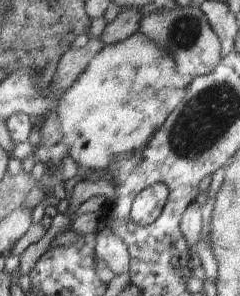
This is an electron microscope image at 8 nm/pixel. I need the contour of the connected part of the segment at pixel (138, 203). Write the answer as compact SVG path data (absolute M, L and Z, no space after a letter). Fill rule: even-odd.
M161 183L149 185L141 193L135 195L129 216L137 225L149 225L161 215L167 198L166 185Z

